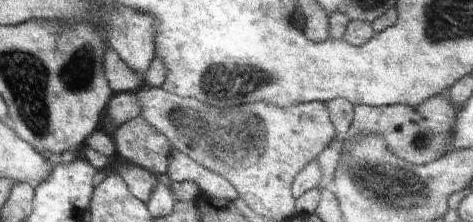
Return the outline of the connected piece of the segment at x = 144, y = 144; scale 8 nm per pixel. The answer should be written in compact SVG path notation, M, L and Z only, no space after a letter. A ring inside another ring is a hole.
M142 116L135 117L114 129L112 133L113 142L116 146L117 158L124 158L126 163L148 170L154 175L156 173L167 173L172 147L165 135L162 135L151 123Z

